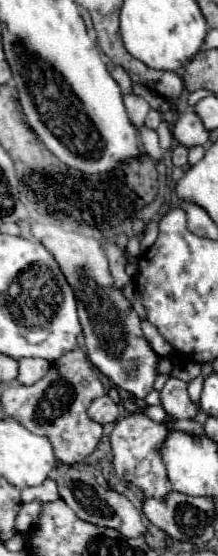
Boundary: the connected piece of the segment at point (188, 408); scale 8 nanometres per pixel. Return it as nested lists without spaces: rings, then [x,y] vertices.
[[[170,378],[162,388],[162,408],[172,418],[194,418],[198,414],[198,406],[188,398],[186,382],[178,378]]]

